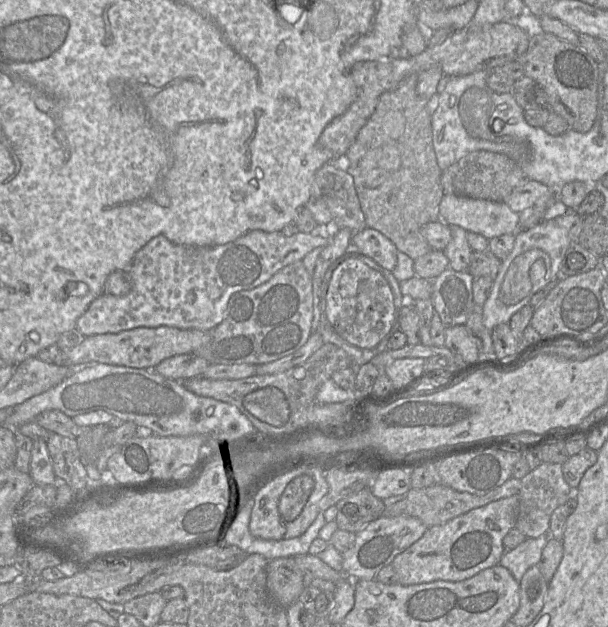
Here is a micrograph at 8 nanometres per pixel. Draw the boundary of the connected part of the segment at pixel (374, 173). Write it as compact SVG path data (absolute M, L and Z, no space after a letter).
M418 74L409 75L394 89L380 96L375 111L346 153L350 161L347 171L353 176L366 226L384 234L395 244L398 251L413 260L431 250L420 229L429 222L441 220L439 204L444 195L442 170L437 164L432 142L431 116L438 105L438 94L430 99L419 96L416 91L417 78Z

